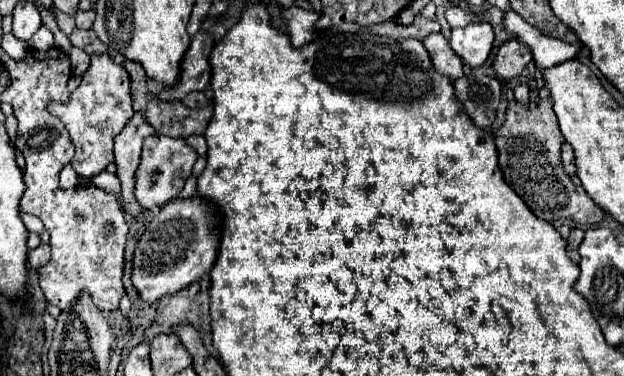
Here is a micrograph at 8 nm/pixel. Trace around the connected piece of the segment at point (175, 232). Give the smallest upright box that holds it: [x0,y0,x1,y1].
[132,196,218,302]

